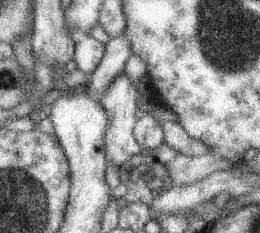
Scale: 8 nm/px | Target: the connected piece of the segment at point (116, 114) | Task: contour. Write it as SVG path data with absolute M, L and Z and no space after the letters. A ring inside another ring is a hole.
M122 72L113 79L113 82L98 102L105 111L107 119L107 126L105 127L102 138L105 163L112 164L117 168L122 186L134 177L131 168L127 165L128 160L133 155L142 153L132 135L132 130L136 123L134 112L137 110L137 95L136 87L132 85L130 80Z

